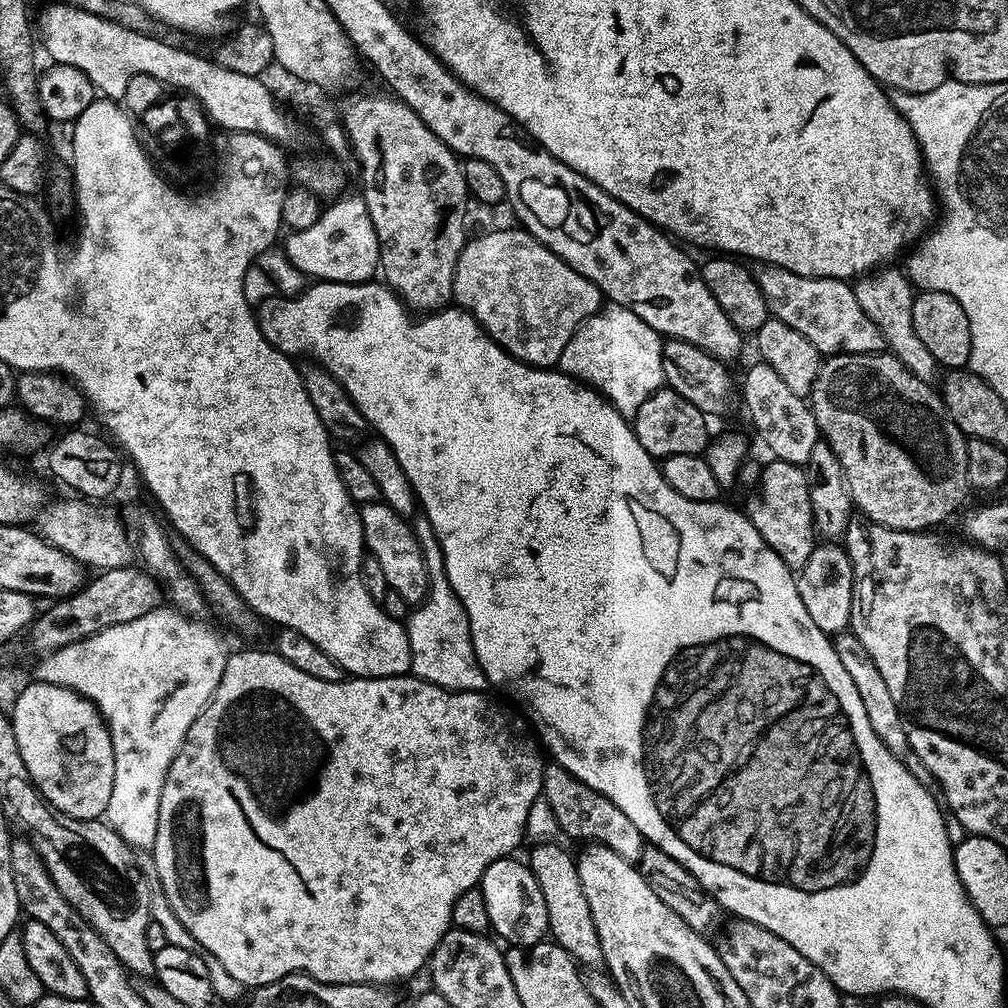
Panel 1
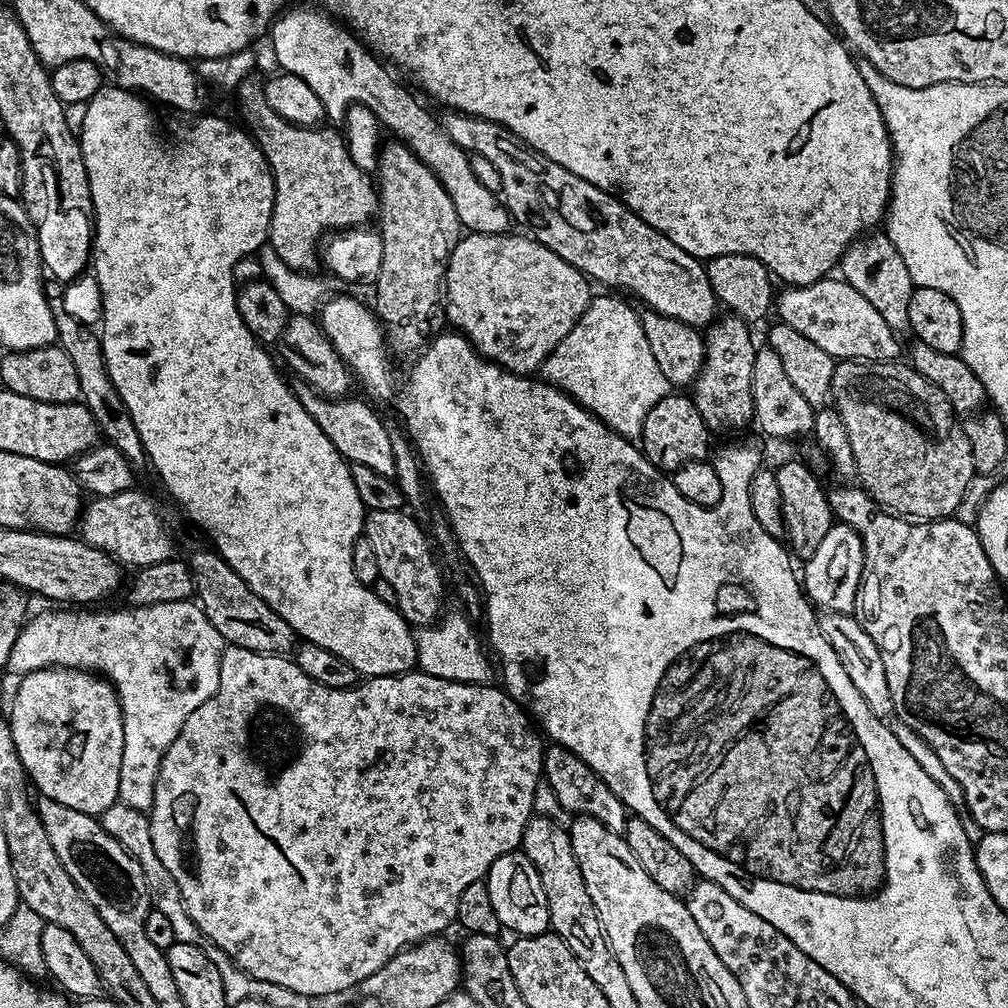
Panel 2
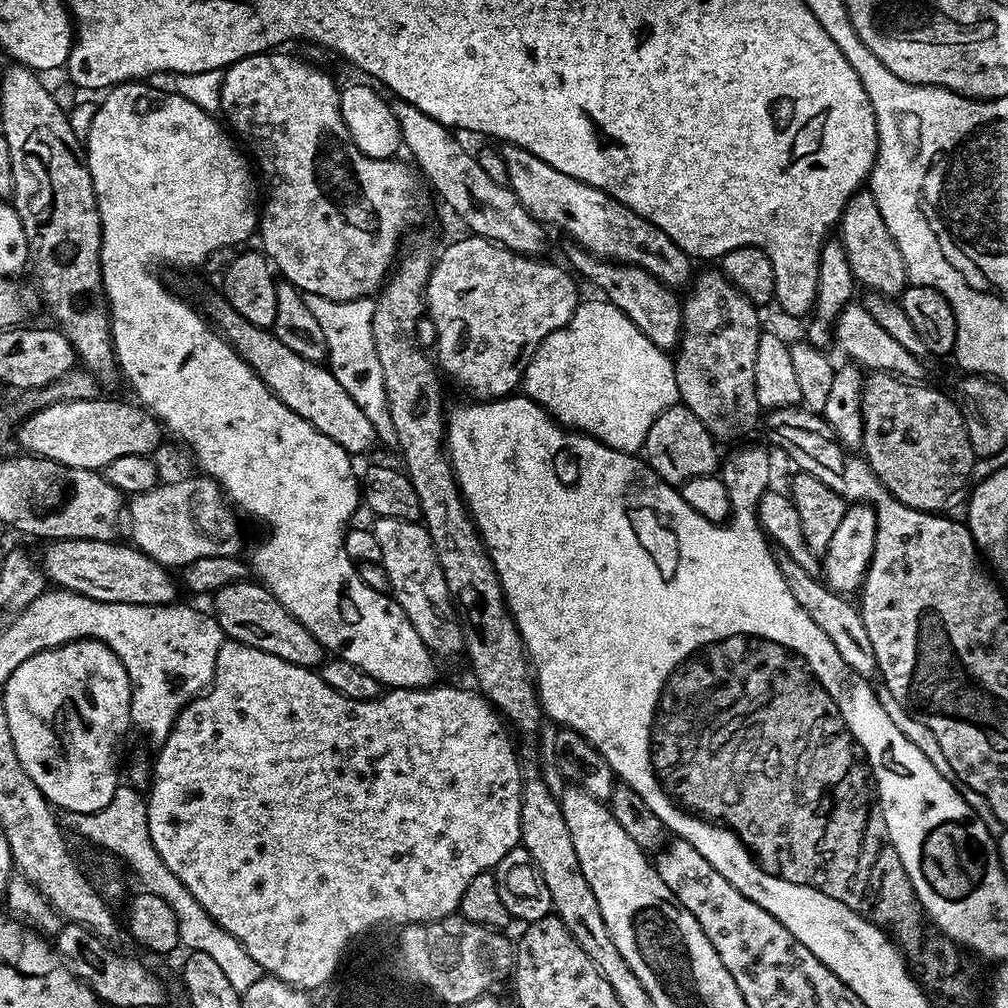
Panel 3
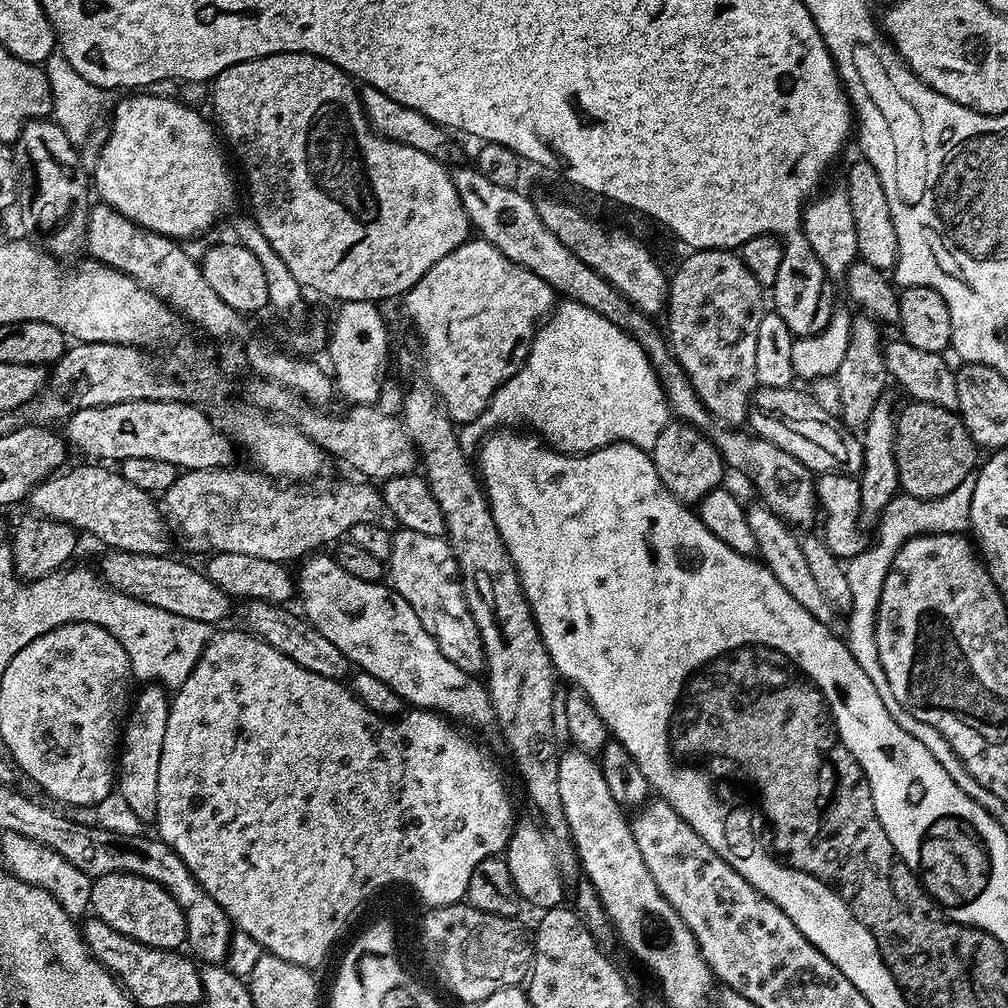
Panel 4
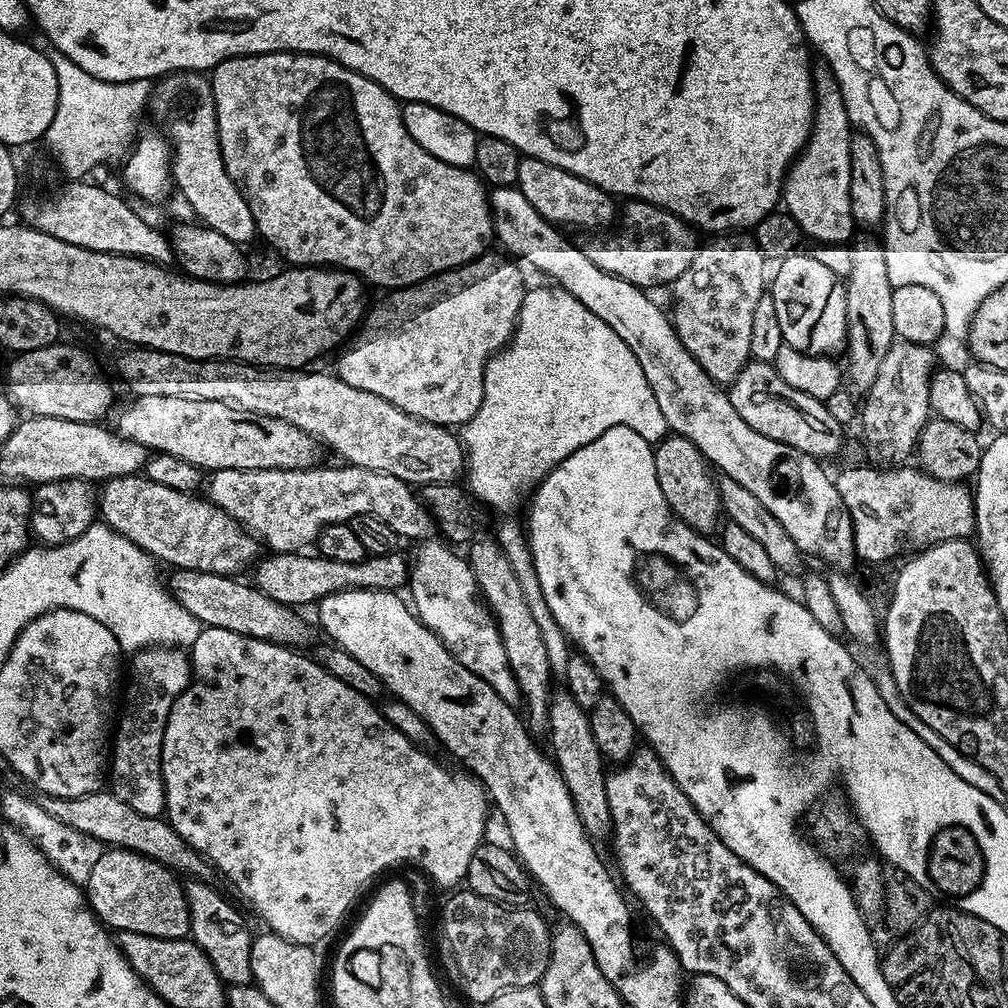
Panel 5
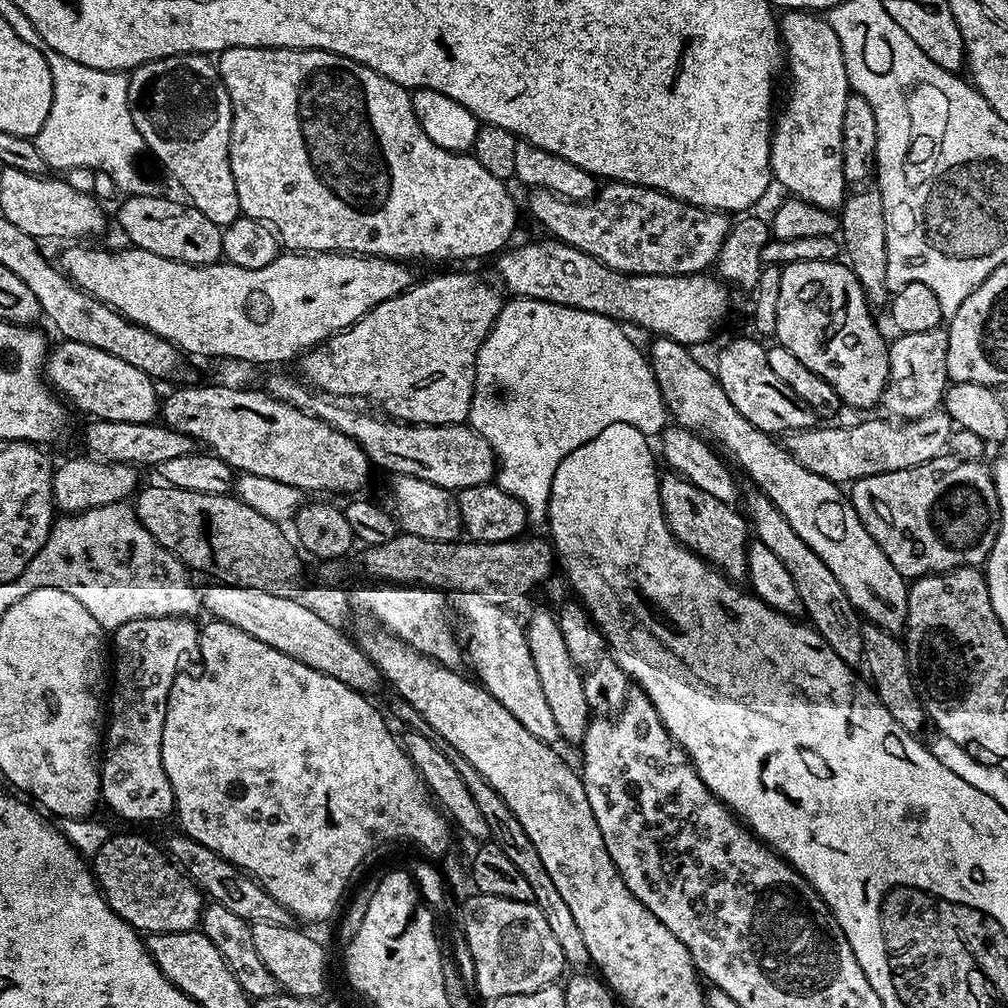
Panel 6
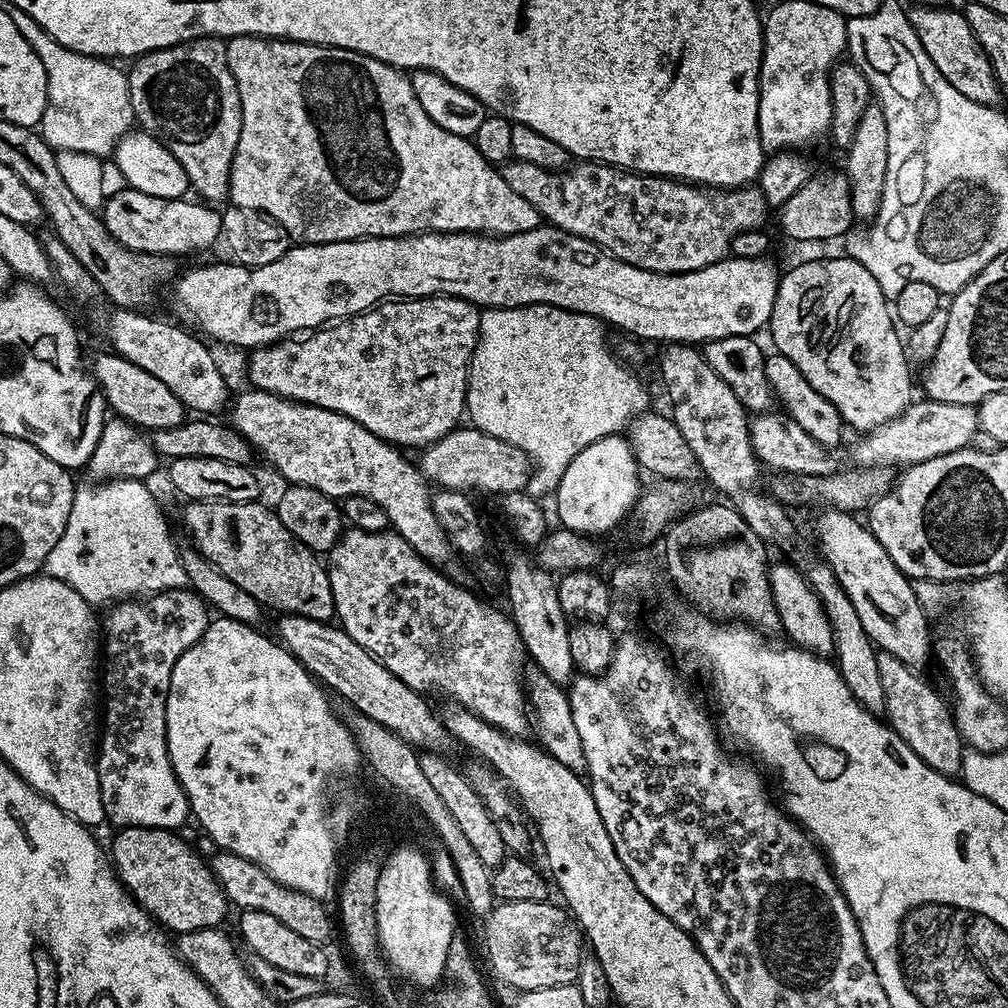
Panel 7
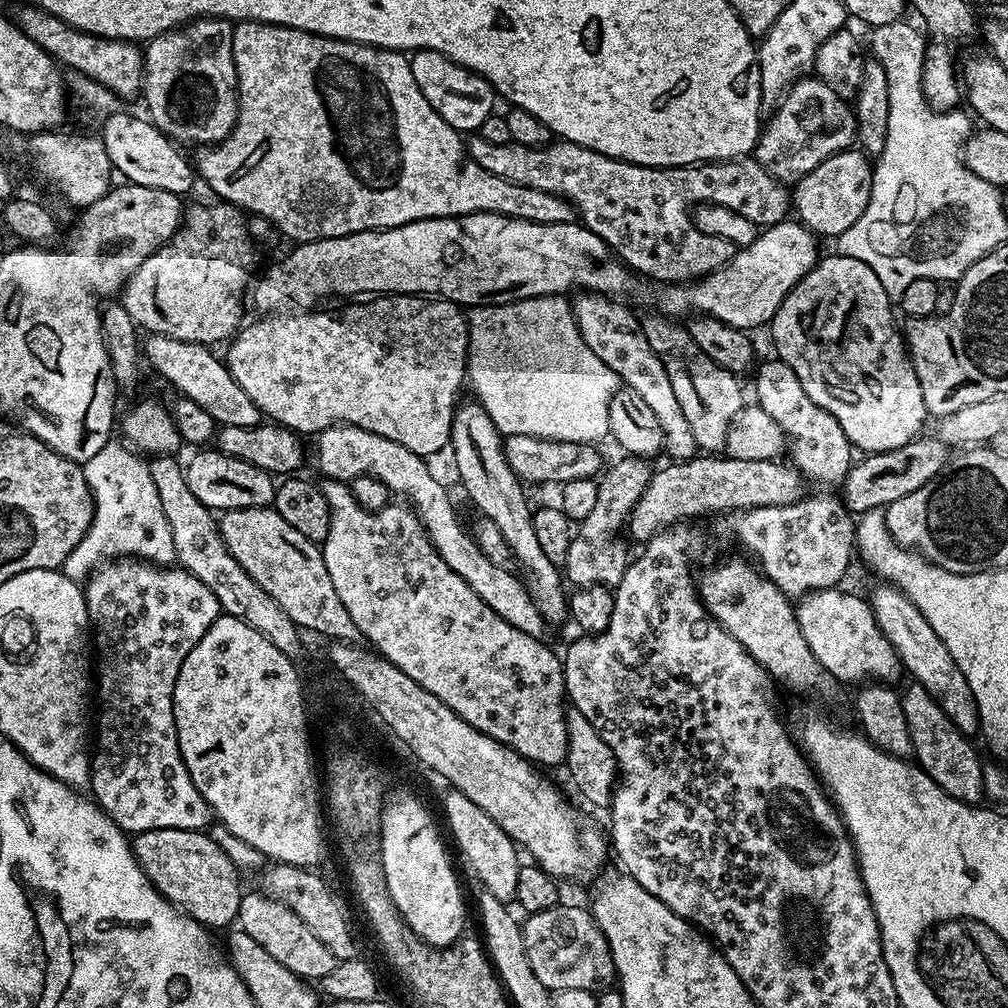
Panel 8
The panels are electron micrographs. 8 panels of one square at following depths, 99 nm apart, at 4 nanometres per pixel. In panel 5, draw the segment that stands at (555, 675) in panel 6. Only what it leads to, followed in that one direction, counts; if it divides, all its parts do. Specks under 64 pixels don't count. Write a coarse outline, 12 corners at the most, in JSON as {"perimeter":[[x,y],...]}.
{"perimeter":[[553,691],[556,769],[593,838],[612,831],[606,761],[588,712]]}

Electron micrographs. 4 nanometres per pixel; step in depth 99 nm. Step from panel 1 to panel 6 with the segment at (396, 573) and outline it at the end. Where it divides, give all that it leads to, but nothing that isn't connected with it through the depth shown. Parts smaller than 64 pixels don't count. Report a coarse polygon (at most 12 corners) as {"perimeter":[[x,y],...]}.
{"perimeter":[[455,599],[479,683],[534,738],[560,731],[522,620]]}

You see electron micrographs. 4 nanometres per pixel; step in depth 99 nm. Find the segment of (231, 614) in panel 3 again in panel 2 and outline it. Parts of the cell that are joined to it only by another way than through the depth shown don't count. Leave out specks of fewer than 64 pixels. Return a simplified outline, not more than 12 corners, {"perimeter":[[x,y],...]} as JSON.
{"perimeter":[[215,551],[186,559],[225,645],[291,653],[298,637]]}

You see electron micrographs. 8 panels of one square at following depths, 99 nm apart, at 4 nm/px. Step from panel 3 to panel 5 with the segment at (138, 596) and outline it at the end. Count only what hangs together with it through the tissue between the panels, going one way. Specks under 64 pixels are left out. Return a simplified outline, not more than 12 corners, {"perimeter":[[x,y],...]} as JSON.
{"perimeter":[[185,568],[172,597],[201,625],[297,650],[297,609],[243,579]]}

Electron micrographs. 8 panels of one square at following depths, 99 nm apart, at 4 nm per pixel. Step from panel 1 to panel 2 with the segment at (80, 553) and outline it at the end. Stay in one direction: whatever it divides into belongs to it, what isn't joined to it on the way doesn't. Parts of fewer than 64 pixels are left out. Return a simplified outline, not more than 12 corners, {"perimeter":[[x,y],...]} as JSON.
{"perimeter":[[144,492],[97,496],[84,543],[120,565],[173,559],[160,508]]}

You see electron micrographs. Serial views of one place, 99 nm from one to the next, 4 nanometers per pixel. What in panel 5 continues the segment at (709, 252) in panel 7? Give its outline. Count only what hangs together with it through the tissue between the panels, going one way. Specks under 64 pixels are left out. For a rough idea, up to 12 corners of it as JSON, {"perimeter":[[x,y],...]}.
{"perimeter":[[628,200],[615,230],[583,245],[598,270],[645,290],[671,285],[695,231]]}

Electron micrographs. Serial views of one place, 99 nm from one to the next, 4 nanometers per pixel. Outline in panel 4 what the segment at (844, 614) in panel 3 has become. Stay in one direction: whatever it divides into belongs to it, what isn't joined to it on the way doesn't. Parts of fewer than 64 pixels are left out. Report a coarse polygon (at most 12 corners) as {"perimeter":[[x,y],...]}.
{"perimeter":[[763,502],[746,511],[764,567],[818,622],[838,610],[822,594],[800,536]]}

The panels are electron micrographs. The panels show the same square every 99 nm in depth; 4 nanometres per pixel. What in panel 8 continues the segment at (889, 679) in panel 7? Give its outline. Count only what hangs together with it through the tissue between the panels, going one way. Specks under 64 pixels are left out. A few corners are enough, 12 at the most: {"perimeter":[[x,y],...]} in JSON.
{"perimeter":[[921,684],[900,701],[915,763],[946,794],[985,799],[984,764]]}

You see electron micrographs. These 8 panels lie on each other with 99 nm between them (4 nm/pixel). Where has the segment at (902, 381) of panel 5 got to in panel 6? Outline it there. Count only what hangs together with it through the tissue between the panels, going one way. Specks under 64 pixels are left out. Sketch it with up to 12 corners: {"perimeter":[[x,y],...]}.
{"perimeter":[[943,327],[888,346],[882,404],[901,421],[941,407]]}

